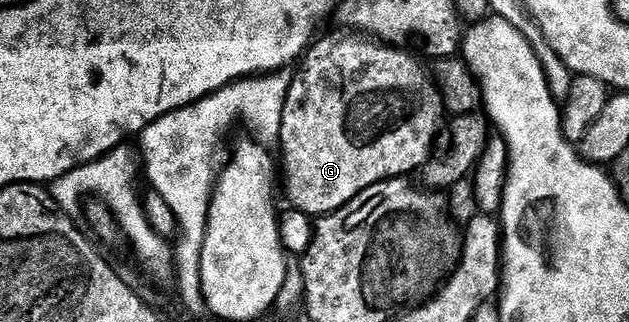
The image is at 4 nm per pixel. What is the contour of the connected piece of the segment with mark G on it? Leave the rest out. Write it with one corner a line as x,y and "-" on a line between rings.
342,34
346,36
326,36
315,39
311,43
304,59
301,61
302,69
290,81
288,98
284,102
284,118
280,126
280,172
286,175
286,196
290,199
289,207
305,212
311,218
321,218
330,212
343,208
352,198
356,198
368,186
379,184
381,180
393,180
405,177
406,172
421,169
422,163
430,157
434,150
434,141
438,139
440,125
444,117
443,92
435,83
435,78
428,68
421,64
412,53
406,52
405,47
392,44
383,44
365,34

